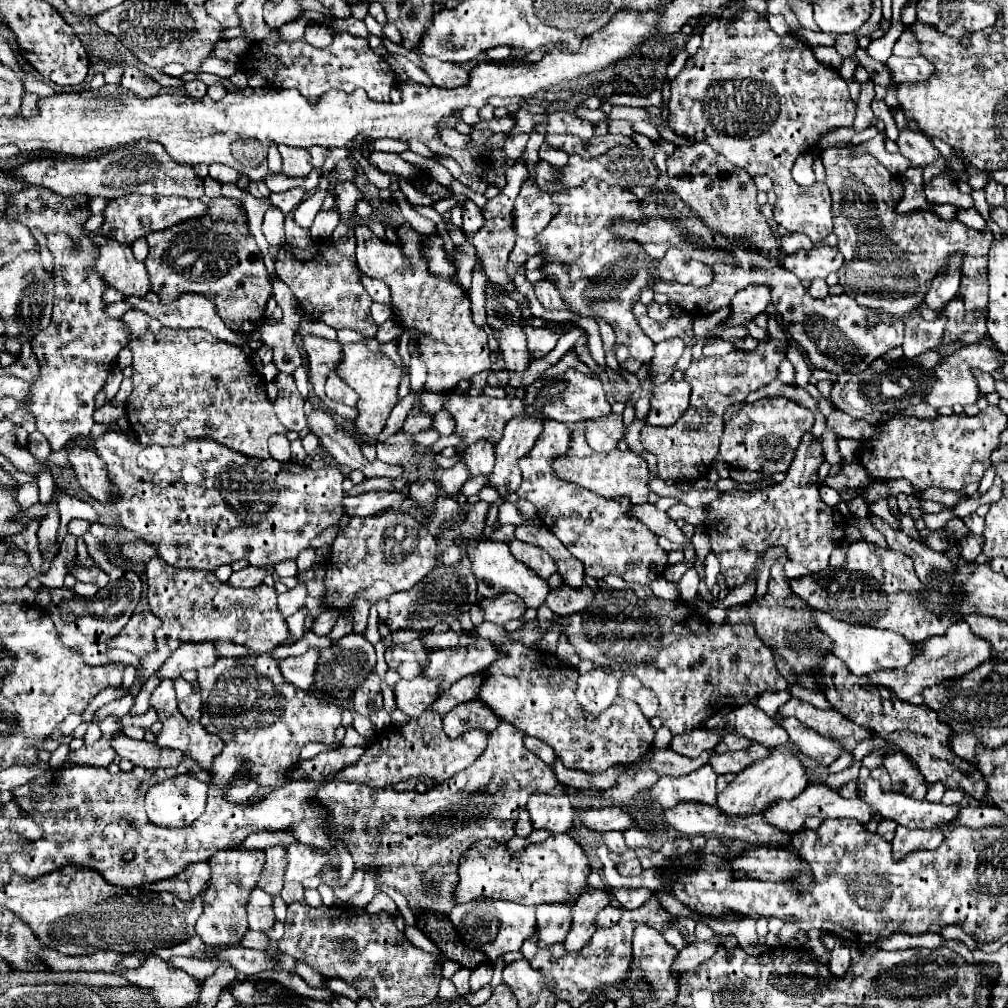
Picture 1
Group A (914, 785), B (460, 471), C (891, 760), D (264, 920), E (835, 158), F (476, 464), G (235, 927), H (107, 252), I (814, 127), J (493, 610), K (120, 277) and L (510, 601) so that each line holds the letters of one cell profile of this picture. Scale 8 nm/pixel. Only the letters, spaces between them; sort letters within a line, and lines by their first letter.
A C
B
D
E
F
G
H K
I
J L

